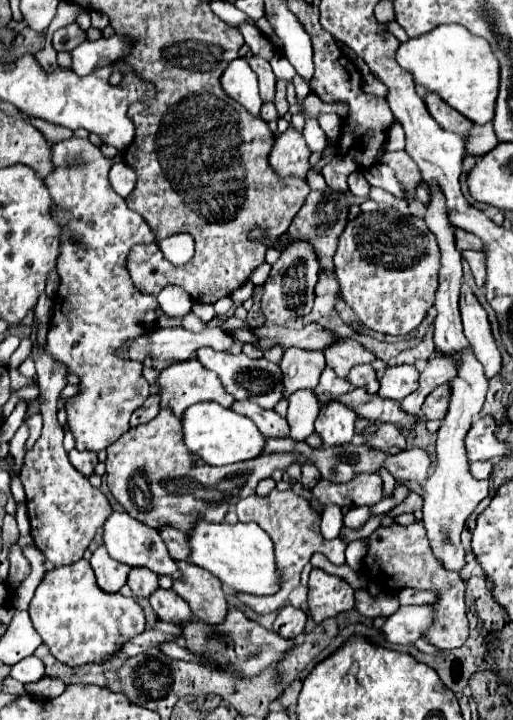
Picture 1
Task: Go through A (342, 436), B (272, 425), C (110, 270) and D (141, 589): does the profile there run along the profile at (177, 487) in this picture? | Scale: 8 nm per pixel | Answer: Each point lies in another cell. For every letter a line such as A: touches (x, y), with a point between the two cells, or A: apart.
A: touches (337, 444)
B: touches (278, 437)
C: touches (118, 438)
D: apart

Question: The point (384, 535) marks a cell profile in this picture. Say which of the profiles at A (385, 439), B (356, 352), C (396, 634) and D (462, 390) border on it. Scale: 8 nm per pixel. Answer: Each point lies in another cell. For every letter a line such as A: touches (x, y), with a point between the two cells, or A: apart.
A: apart
B: apart
C: touches (433, 621)
D: touches (434, 552)

